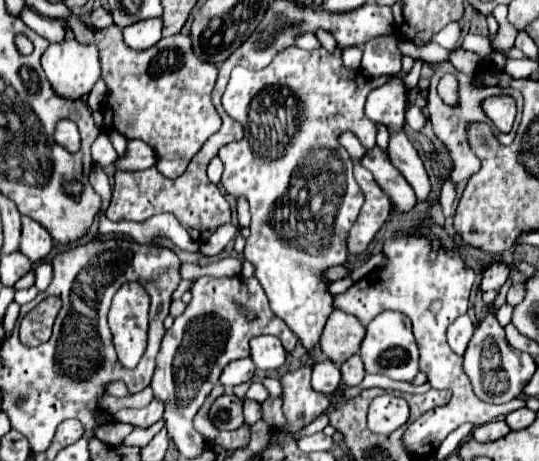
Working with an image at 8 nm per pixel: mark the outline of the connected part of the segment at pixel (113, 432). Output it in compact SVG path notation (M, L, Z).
M115 421L115 423L107 423L105 427L103 425L97 425L93 431L99 440L106 444L116 445L121 443L133 429L134 427L131 424Z

